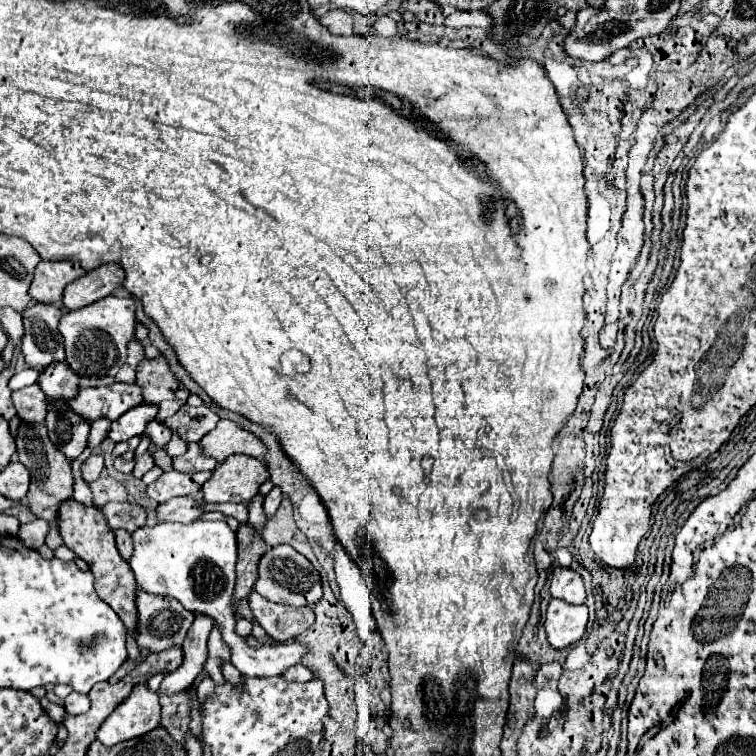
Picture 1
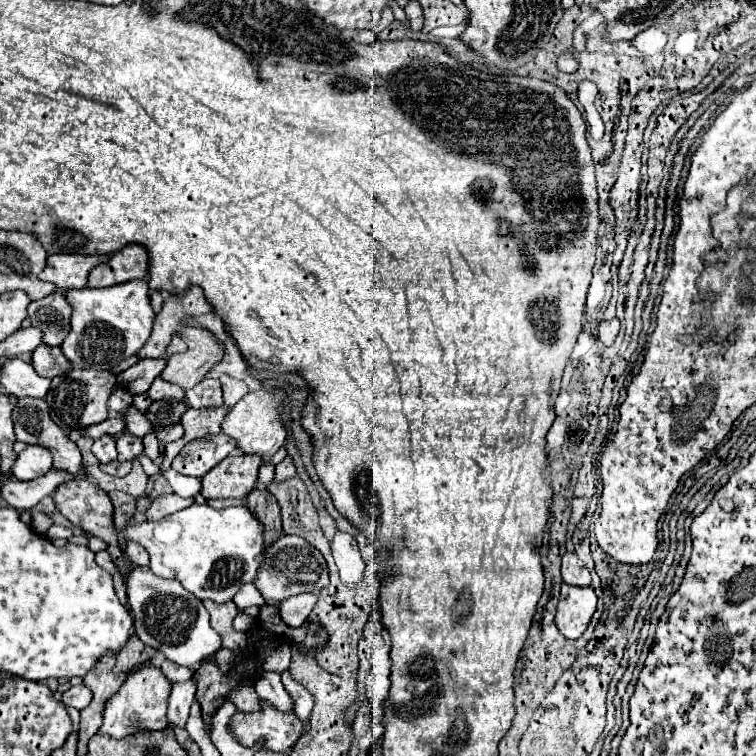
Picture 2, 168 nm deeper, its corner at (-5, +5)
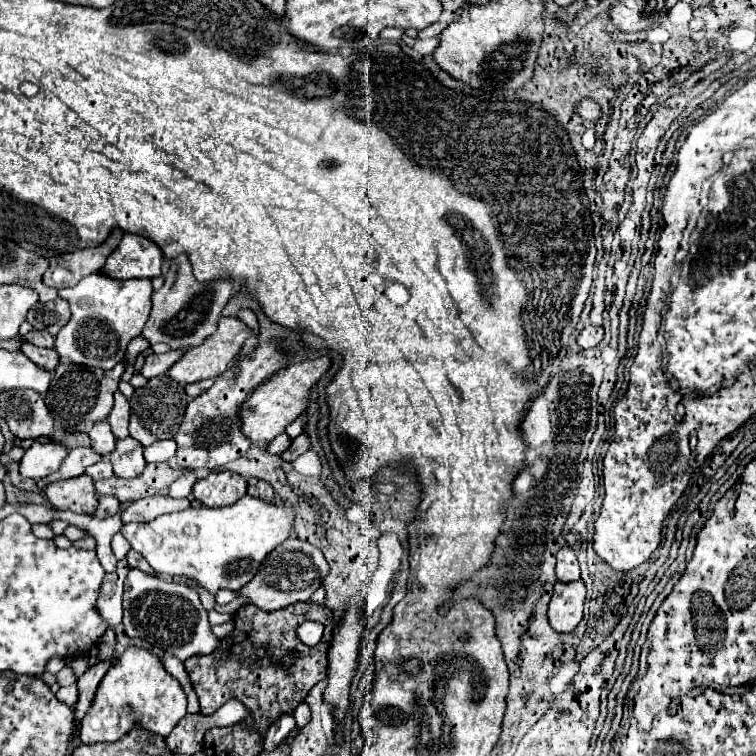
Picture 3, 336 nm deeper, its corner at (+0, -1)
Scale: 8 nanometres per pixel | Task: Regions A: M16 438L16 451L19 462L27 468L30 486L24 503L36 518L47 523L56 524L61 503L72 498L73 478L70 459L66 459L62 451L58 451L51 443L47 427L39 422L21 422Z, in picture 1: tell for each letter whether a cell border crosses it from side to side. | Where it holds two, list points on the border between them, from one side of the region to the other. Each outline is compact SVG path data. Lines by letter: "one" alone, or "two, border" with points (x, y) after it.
A: one

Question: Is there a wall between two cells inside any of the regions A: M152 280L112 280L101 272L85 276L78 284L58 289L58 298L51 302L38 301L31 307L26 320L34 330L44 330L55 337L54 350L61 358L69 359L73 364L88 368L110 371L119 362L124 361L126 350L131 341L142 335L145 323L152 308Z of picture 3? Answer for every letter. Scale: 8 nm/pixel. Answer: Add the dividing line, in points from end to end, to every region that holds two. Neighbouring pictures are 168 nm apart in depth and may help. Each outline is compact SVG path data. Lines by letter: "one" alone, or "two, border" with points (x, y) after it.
A: two, border (58, 297), (68, 304), (70, 317), (58, 330), (55, 337)

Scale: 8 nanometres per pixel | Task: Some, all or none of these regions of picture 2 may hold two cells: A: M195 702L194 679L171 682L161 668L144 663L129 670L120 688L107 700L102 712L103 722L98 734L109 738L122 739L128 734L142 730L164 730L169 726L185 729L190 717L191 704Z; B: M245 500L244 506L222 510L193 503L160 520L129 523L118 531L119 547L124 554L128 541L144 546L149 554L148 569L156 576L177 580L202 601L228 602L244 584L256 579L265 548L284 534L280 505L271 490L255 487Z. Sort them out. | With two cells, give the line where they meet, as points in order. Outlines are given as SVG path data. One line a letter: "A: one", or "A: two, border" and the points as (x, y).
A: two, border (173, 682), (168, 694), (166, 708), (166, 719), (170, 725)
B: two, border (246, 503), (247, 507), (264, 526), (263, 538), (267, 546)

